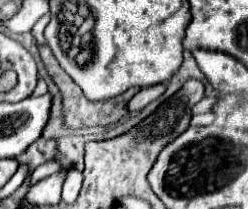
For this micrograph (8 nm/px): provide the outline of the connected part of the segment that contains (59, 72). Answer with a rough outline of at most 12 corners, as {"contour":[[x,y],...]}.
{"contour":[[39,47],[47,73],[63,93],[65,127],[111,125],[127,115],[125,91],[89,101],[61,69],[49,47]]}

